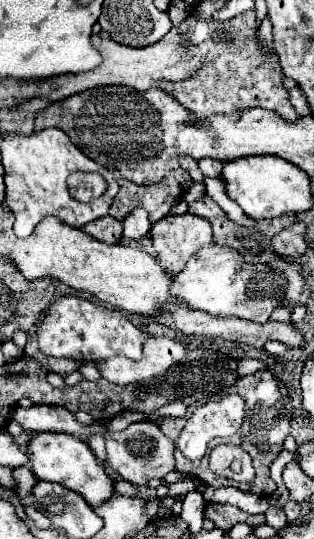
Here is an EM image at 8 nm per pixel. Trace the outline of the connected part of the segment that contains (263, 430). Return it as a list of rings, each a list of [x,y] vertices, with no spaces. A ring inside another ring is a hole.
[[[268,370],[254,372],[250,376],[240,378],[236,384],[236,394],[242,396],[246,402],[246,408],[244,408],[246,416],[238,430],[240,432],[240,448],[252,456],[254,468],[260,466],[260,470],[256,472],[256,480],[250,484],[250,490],[268,498],[276,488],[276,484],[270,478],[268,466],[272,464],[272,460],[278,458],[280,450],[284,448],[284,440],[290,434],[290,420],[292,420],[290,396],[288,396],[286,386],[278,378],[274,378]],[[262,446],[264,446],[264,450],[262,450]],[[264,462],[270,462],[270,464],[264,464]]]

